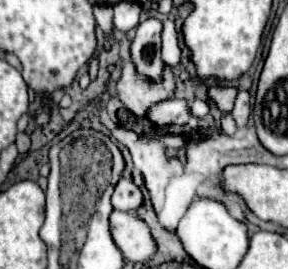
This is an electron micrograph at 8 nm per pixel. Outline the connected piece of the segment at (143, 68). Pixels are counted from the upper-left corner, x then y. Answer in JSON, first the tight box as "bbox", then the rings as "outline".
{"bbox":[131,17,163,77],"outline":[[[149,17],[137,25],[135,39],[131,43],[131,55],[137,71],[157,77],[161,73],[161,32],[163,24],[157,17]]]}

